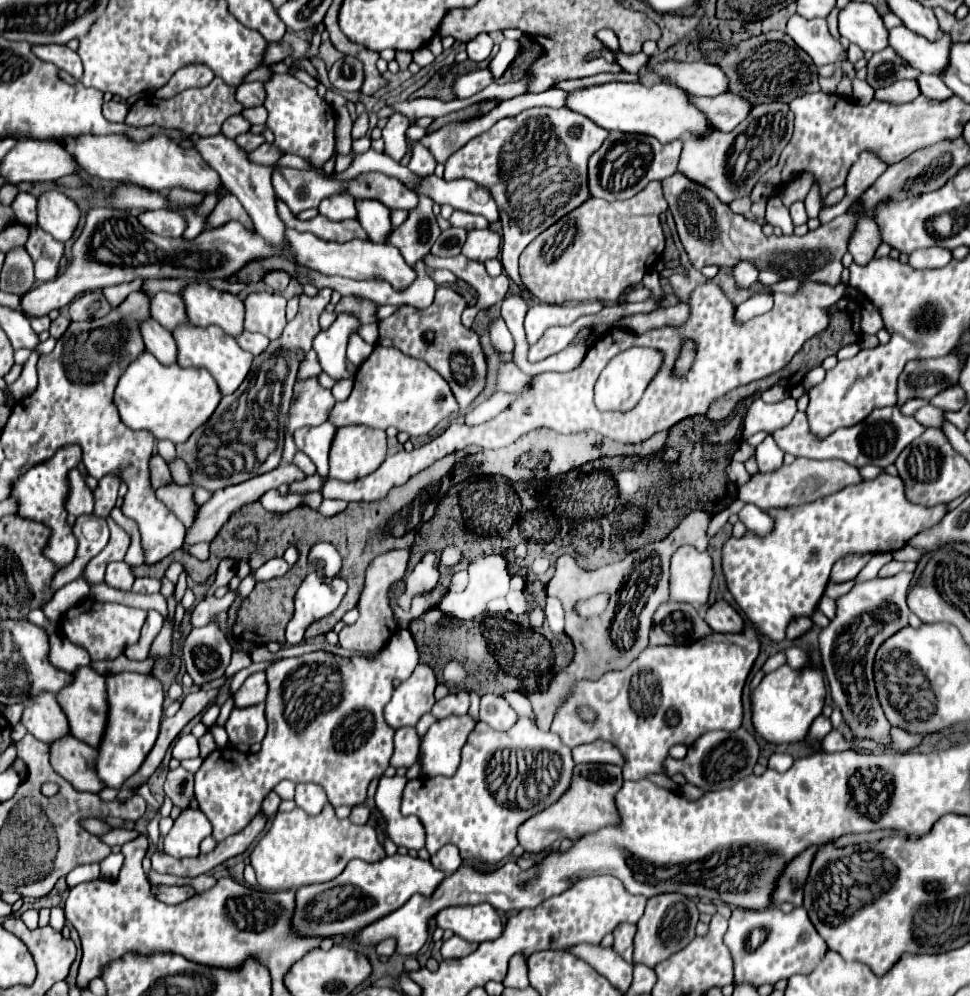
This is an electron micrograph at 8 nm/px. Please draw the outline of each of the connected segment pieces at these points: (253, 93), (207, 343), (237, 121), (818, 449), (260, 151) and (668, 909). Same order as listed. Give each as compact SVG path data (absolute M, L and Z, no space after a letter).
M260 81L242 83L242 85L236 89L236 101L242 103L244 107L262 105L264 99L266 99L266 91L262 89L262 83L260 83Z
M182 325L172 335L178 341L178 349L180 349L178 365L208 369L208 373L214 377L214 381L222 389L222 395L234 393L242 385L242 381L248 377L254 355L246 353L236 343L236 339L226 337L226 333L222 333L222 329L202 329L202 327L194 327L194 325Z
M236 115L236 117L230 117L230 119L222 125L222 135L234 139L234 137L246 133L248 129L250 129L250 123L248 123L242 115Z
M888 407L888 409L874 409L874 413L870 413L870 417L866 417L866 421L854 425L854 427L846 427L846 429L838 429L832 435L820 439L810 431L806 413L796 413L794 421L786 427L780 429L778 433L774 433L772 437L776 439L778 447L784 453L792 453L794 457L806 457L806 459L842 459L848 465L854 467L864 467L864 465L878 465L878 467L886 467L892 465L896 461L896 457L900 455L900 451L910 445L916 437L920 437L924 433L924 427L918 425L918 421L914 417L902 417L898 407Z
M262 143L258 149L248 153L248 159L258 165L274 165L280 157L282 157L282 153L278 153L278 149L274 149L274 145L270 145L270 143Z
M662 893L658 897L648 899L646 911L638 921L638 931L634 937L634 963L642 963L654 969L658 963L682 951L696 937L696 923L696 903L688 897L682 897L682 893Z

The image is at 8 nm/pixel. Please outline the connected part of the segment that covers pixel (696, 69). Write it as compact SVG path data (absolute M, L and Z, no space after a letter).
M668 61L654 65L654 71L658 77L672 81L674 85L686 89L690 95L696 97L716 97L728 93L728 85L730 85L730 79L718 65L704 61L696 61L696 63Z

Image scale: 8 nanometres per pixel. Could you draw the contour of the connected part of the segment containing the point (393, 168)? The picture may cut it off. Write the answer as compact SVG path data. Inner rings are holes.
M374 149L366 151L362 155L356 155L350 169L346 169L342 173L342 177L358 177L358 173L370 173L370 171L386 173L400 181L414 181L414 173L410 173L408 167L402 167L398 161L392 161L388 155L376 153Z

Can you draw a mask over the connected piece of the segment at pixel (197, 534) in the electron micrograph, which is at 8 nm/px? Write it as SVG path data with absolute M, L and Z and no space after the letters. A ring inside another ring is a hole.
M294 464L286 465L286 467L278 467L262 477L254 477L254 479L248 479L244 483L238 483L238 485L232 485L232 487L224 487L224 489L218 489L212 499L208 503L204 503L198 511L198 523L194 523L194 527L186 533L186 539L184 539L184 549L186 545L190 543L198 543L198 541L212 541L216 537L216 533L220 531L220 527L228 521L228 517L238 511L242 505L248 505L248 503L254 503L262 493L270 491L270 489L278 489L281 485L290 485L295 481L301 481L306 475Z

